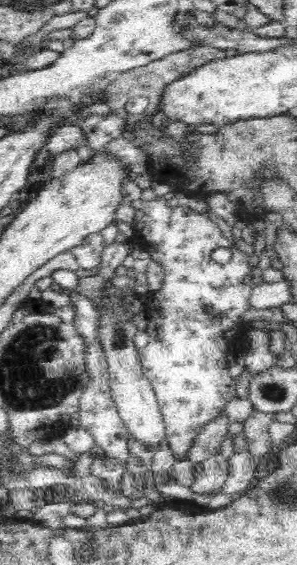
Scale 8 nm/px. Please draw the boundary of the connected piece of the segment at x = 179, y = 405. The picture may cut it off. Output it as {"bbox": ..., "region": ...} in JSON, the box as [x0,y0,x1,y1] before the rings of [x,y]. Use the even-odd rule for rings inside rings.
{"bbox":[127,197,252,461],"region":[[[163,197],[153,201],[127,202],[133,209],[134,236],[128,241],[134,247],[145,250],[153,261],[163,266],[161,287],[153,293],[140,296],[145,303],[147,314],[147,345],[141,349],[144,377],[153,386],[158,409],[166,427],[166,441],[169,450],[177,461],[188,459],[189,451],[196,443],[195,437],[209,425],[213,419],[222,414],[222,409],[236,397],[235,378],[229,374],[227,355],[244,355],[248,348],[246,339],[247,322],[243,321],[246,311],[252,308],[252,282],[250,260],[246,253],[239,251],[234,239],[227,239],[215,221],[207,215],[200,215],[189,207],[169,207]],[[223,247],[231,250],[232,256],[225,264],[215,262],[211,253]]]}

